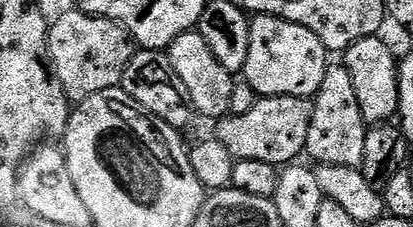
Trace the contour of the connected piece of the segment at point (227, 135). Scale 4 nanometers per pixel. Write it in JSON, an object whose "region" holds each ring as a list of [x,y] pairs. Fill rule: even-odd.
{"region":[[[263,97],[255,100],[252,111],[221,118],[217,122],[216,140],[228,147],[230,154],[239,161],[257,159],[259,163],[285,167],[303,156],[311,108],[311,102],[305,97]]]}

